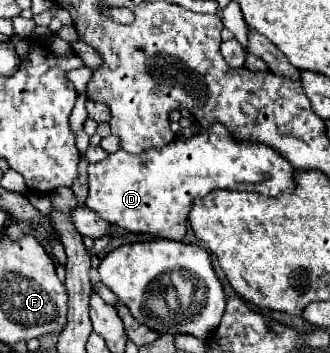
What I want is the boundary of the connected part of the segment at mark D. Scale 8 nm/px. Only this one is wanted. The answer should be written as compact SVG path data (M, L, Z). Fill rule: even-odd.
M216 124L212 128L202 128L198 136L192 136L188 140L176 138L172 144L158 150L146 150L142 154L128 154L124 150L118 150L110 154L106 160L88 166L88 186L90 192L86 206L106 222L130 232L150 234L168 240L182 240L186 234L186 218L194 198L206 196L216 188L248 190L266 196L292 194L294 180L292 166L278 152L270 150L264 144L240 144L228 134L224 126Z

